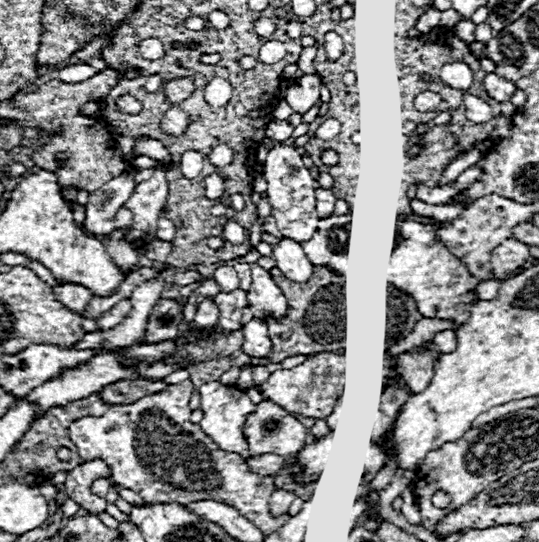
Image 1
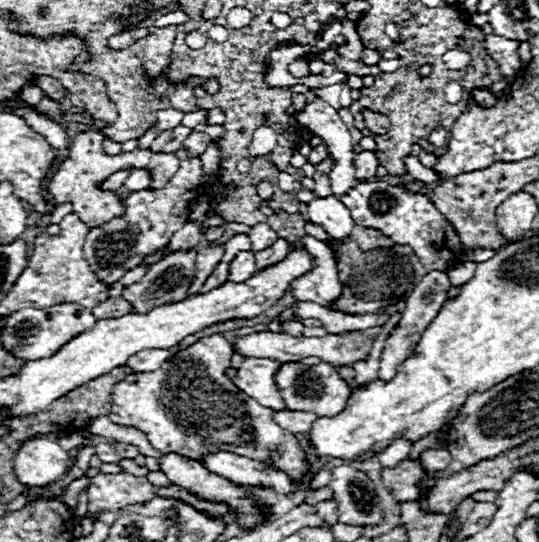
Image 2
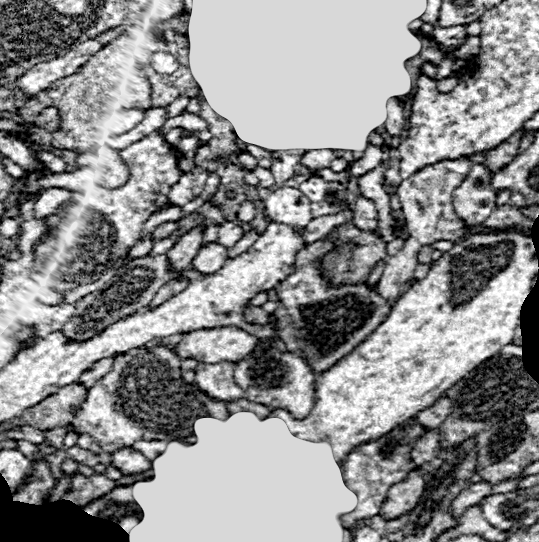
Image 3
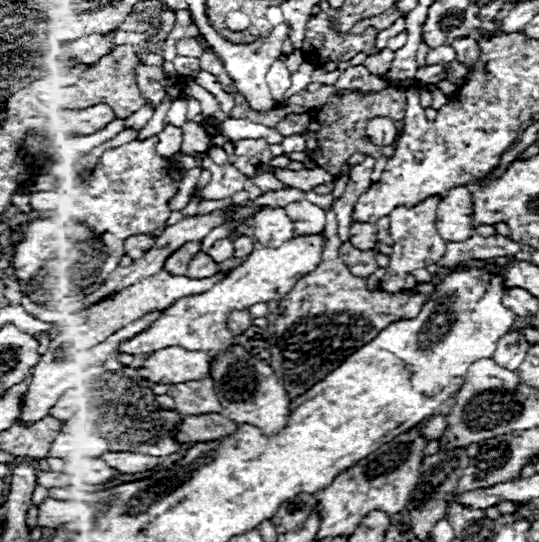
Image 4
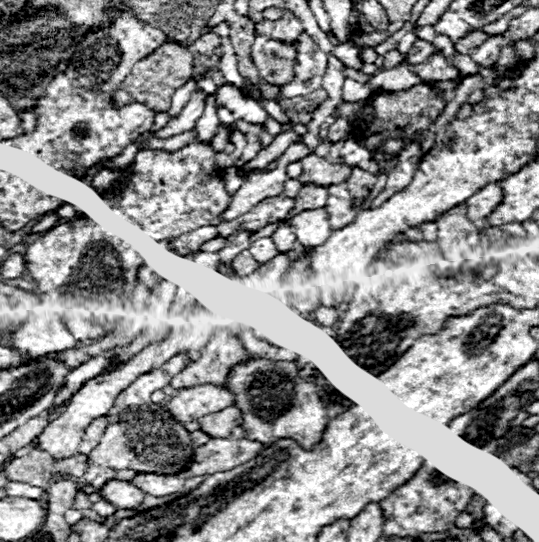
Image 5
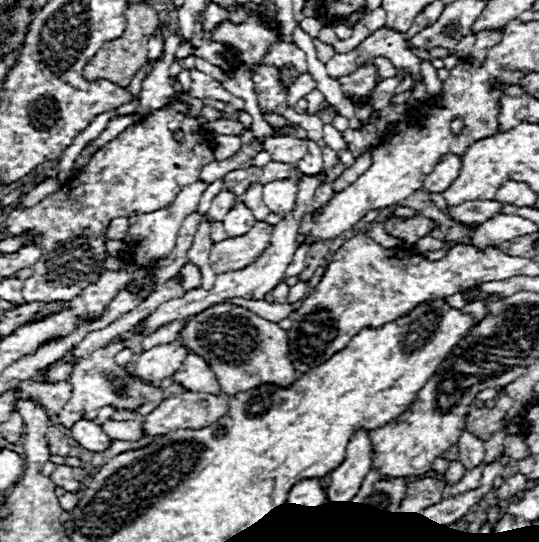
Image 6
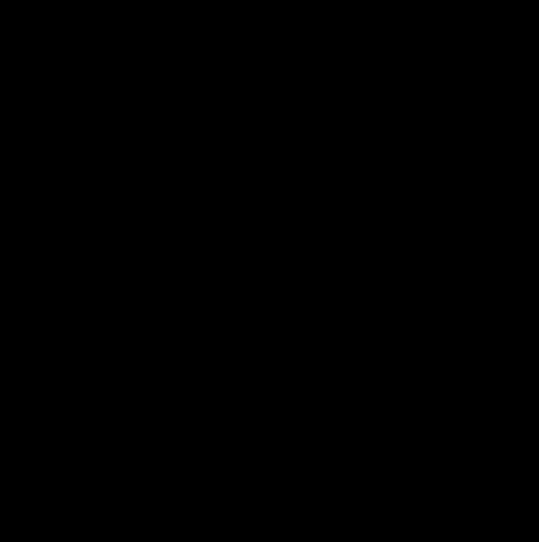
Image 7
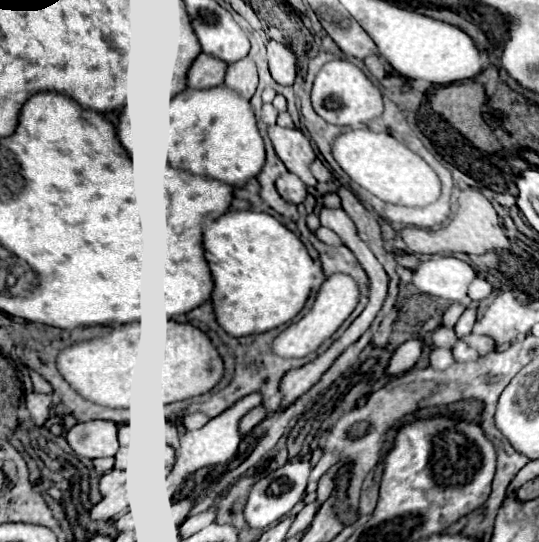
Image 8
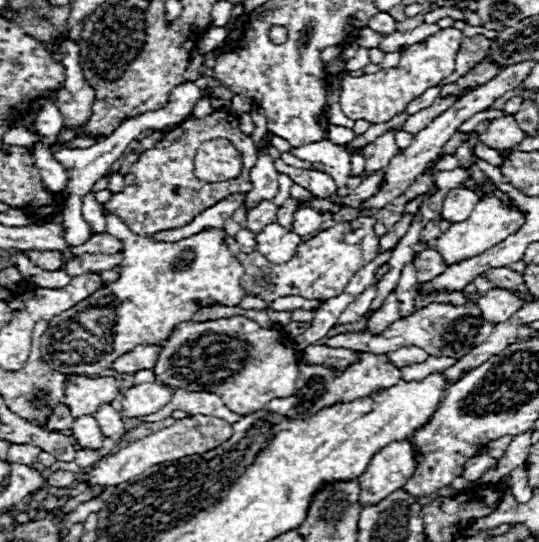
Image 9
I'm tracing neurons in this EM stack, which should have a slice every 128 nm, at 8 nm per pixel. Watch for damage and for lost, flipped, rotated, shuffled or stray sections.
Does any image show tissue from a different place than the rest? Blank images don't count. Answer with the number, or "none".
8

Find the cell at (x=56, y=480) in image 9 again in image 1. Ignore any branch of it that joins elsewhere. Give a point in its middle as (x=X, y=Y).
(x=82, y=540)

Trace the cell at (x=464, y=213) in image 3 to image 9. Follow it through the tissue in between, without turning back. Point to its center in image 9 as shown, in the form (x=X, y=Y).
(x=459, y=203)

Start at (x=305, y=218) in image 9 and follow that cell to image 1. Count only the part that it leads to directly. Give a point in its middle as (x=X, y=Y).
(x=290, y=257)

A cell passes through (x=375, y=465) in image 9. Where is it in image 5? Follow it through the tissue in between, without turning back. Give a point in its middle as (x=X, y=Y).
(x=363, y=536)

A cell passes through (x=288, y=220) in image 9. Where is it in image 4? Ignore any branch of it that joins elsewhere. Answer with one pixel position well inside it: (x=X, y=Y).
(x=244, y=245)

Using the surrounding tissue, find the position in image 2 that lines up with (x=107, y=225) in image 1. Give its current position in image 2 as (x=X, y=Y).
(x=149, y=184)

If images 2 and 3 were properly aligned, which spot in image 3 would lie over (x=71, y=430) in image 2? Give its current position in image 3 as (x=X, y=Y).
(x=42, y=438)

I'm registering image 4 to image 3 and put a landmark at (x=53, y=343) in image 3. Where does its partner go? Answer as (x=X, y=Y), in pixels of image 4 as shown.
(x=37, y=367)

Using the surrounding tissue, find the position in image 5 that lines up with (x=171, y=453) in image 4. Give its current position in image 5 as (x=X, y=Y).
(x=216, y=479)

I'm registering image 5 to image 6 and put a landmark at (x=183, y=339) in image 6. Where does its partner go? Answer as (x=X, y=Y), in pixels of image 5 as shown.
(x=203, y=390)

